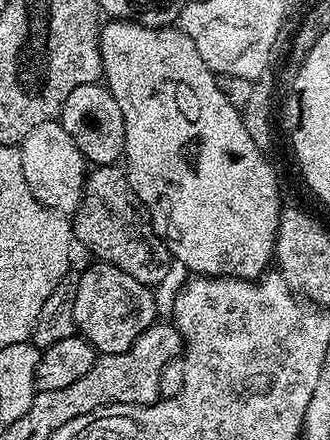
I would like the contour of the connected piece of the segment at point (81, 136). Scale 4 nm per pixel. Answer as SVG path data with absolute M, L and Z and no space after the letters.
M102 82L77 85L77 89L65 97L65 105L58 121L63 124L65 132L73 137L77 149L88 164L109 167L124 158L125 121L121 117L121 105L117 105L113 93Z

